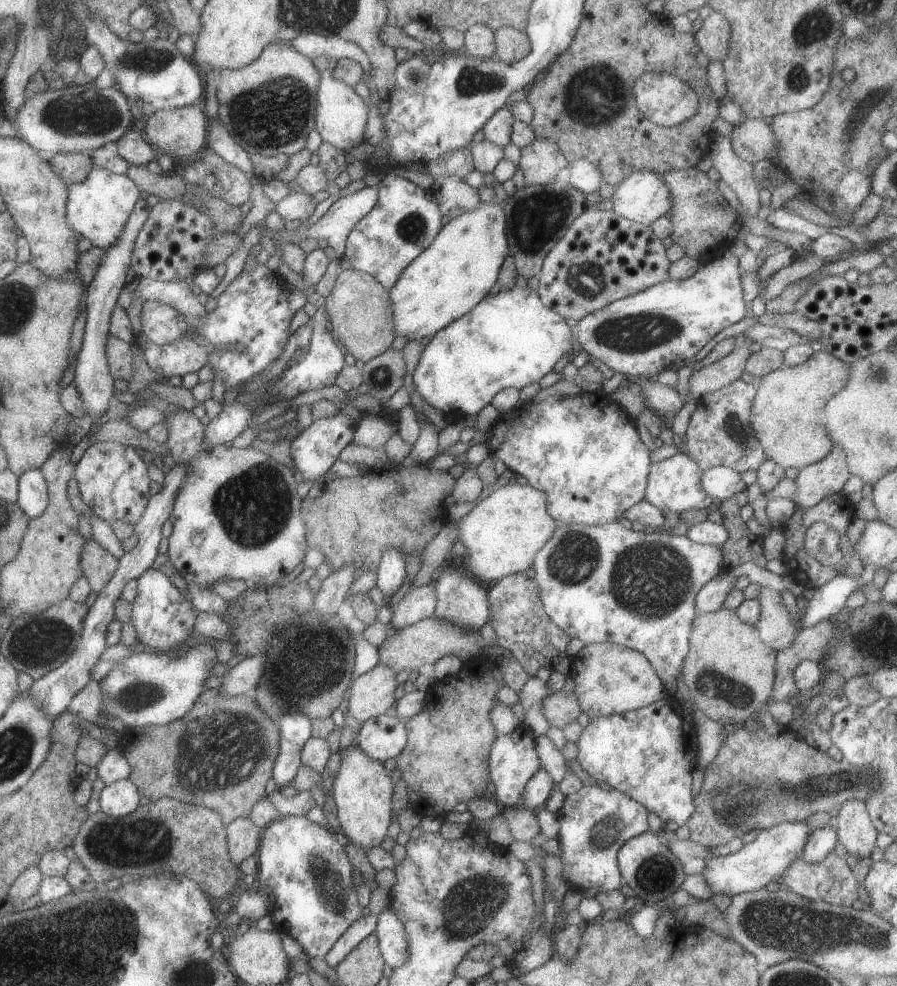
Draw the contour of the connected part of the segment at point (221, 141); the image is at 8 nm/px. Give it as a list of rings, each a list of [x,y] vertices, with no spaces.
[[[215,118],[208,120],[207,124],[207,148],[211,149],[217,156],[220,156],[226,163],[232,164],[235,168],[239,168],[248,179],[253,174],[251,168],[250,154],[245,152],[243,148],[227,134],[227,130],[223,128],[221,120]]]

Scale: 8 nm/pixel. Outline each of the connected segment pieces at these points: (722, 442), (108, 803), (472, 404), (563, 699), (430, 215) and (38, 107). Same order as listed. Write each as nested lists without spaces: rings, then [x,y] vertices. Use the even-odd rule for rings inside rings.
[[[737,379],[725,388],[705,394],[701,400],[698,400],[695,412],[689,418],[681,448],[697,463],[701,471],[724,466],[738,473],[746,470],[756,472],[758,466],[765,462],[767,456],[759,446],[757,438],[753,436],[749,424],[755,393],[756,383],[749,384]]]
[[[128,778],[105,785],[99,795],[100,811],[113,818],[129,816],[138,802],[138,790]]]
[[[514,285],[511,289],[485,296],[469,312],[433,334],[412,372],[413,390],[433,408],[444,411],[456,409],[459,414],[475,418],[500,390],[509,387],[521,390],[525,385],[539,382],[553,370],[553,364],[561,356],[567,356],[567,362],[572,362],[575,357],[571,348],[573,334],[574,329],[567,326],[560,314],[541,304],[536,289]]]
[[[562,690],[549,694],[549,698],[543,700],[541,710],[551,727],[560,729],[566,724],[576,722],[577,716],[581,714],[574,690],[569,690],[569,692]]]
[[[387,172],[376,188],[377,202],[347,234],[343,257],[351,269],[370,274],[383,288],[389,289],[403,268],[417,258],[443,228],[442,216],[429,191],[407,179]]]
[[[91,79],[83,85],[61,87],[57,90],[47,90],[41,94],[35,94],[23,102],[23,106],[17,110],[15,118],[10,124],[15,130],[15,138],[21,138],[40,155],[48,156],[55,153],[80,153],[87,154],[88,151],[101,148],[107,143],[116,143],[118,138],[135,122],[129,113],[127,97],[115,86],[99,89]]]

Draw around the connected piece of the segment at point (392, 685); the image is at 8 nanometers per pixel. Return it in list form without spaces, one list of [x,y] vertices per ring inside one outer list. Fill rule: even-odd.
[[[377,663],[350,681],[347,696],[347,712],[362,723],[371,717],[385,714],[397,699],[400,687],[395,681],[396,673]]]

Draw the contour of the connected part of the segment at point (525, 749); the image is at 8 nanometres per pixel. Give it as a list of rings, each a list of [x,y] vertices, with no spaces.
[[[517,726],[513,732],[496,736],[488,756],[488,775],[495,792],[493,798],[504,808],[521,806],[521,792],[525,784],[540,766],[540,760],[535,750],[535,739],[531,730],[525,726]]]

